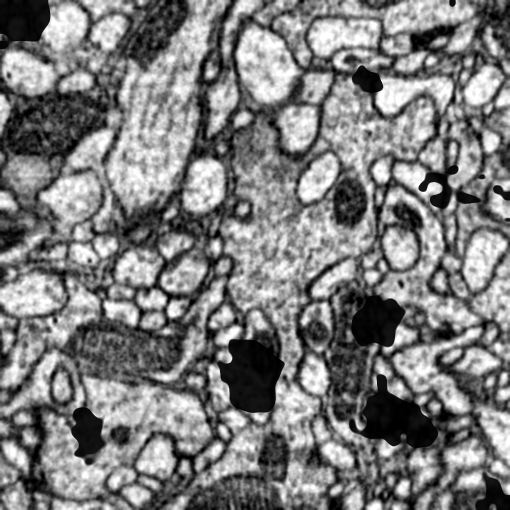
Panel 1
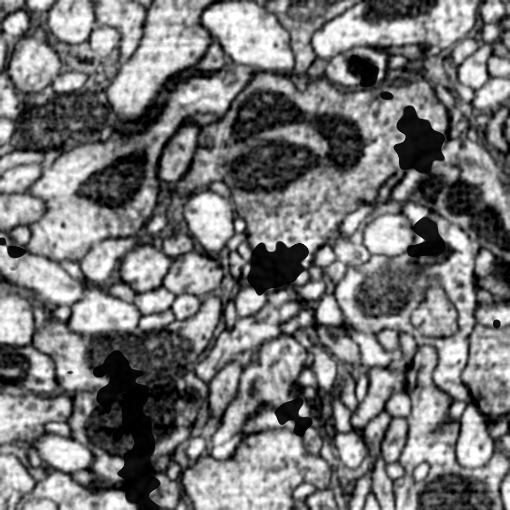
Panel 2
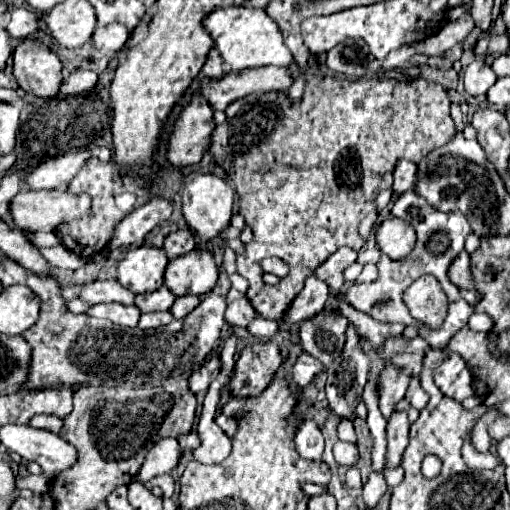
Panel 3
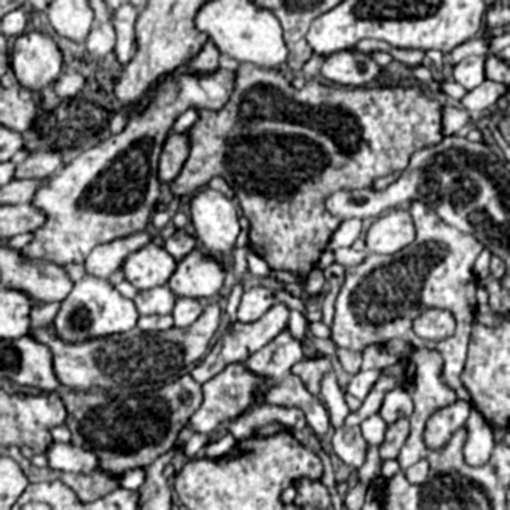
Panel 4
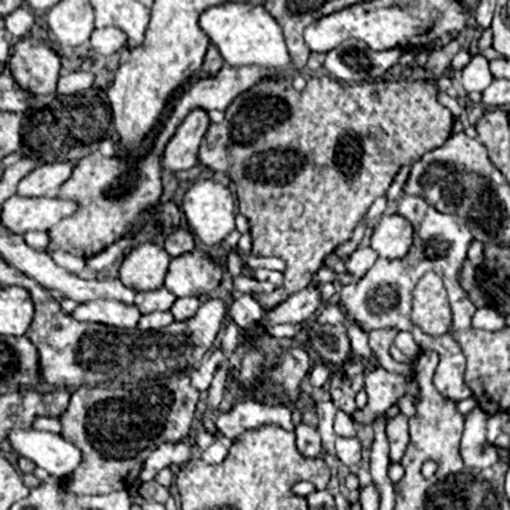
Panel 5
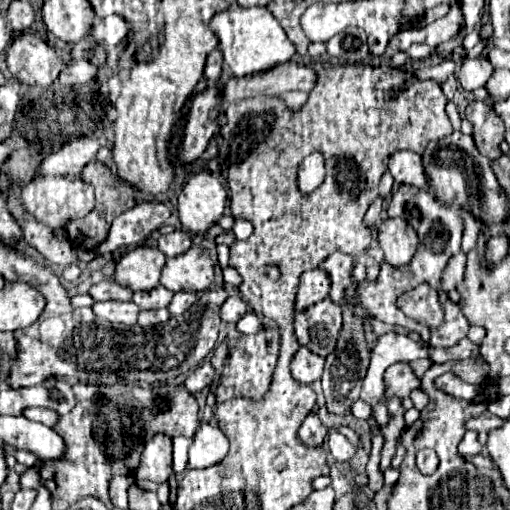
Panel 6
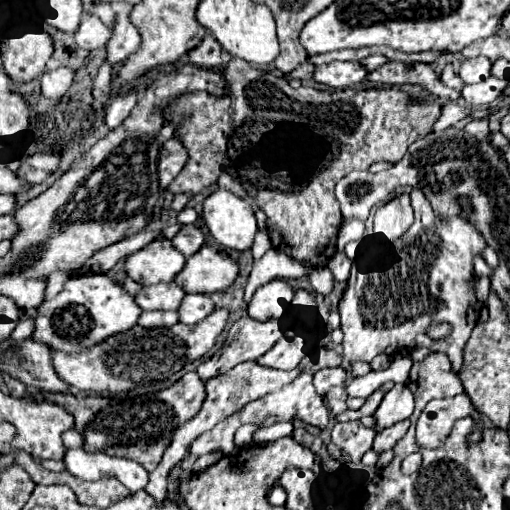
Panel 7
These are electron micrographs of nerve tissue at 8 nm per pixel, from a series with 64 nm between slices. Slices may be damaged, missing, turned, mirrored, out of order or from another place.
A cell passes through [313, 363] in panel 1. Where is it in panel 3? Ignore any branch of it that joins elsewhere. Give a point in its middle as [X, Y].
[306, 369]

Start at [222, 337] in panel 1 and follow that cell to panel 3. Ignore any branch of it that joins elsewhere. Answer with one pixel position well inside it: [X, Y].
[261, 328]

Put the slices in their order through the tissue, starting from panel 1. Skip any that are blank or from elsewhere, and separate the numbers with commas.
1, 6, 3, 5, 2, 4, 7

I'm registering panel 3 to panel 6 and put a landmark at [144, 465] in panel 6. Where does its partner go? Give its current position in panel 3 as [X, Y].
[145, 465]

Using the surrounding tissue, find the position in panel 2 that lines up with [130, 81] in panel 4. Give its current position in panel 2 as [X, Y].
[130, 79]

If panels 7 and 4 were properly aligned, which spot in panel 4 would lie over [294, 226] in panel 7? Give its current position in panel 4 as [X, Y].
[277, 234]

